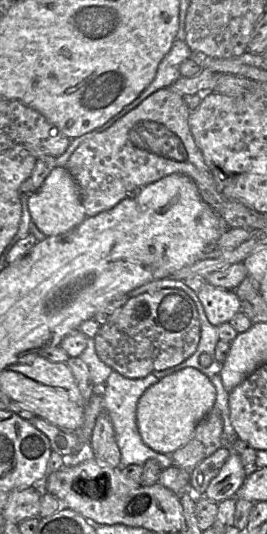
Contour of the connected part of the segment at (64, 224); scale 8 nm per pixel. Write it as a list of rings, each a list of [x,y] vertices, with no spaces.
[[[55,167],[42,186],[29,194],[28,204],[32,221],[47,237],[73,230],[87,217],[82,204],[80,188],[65,167]]]

